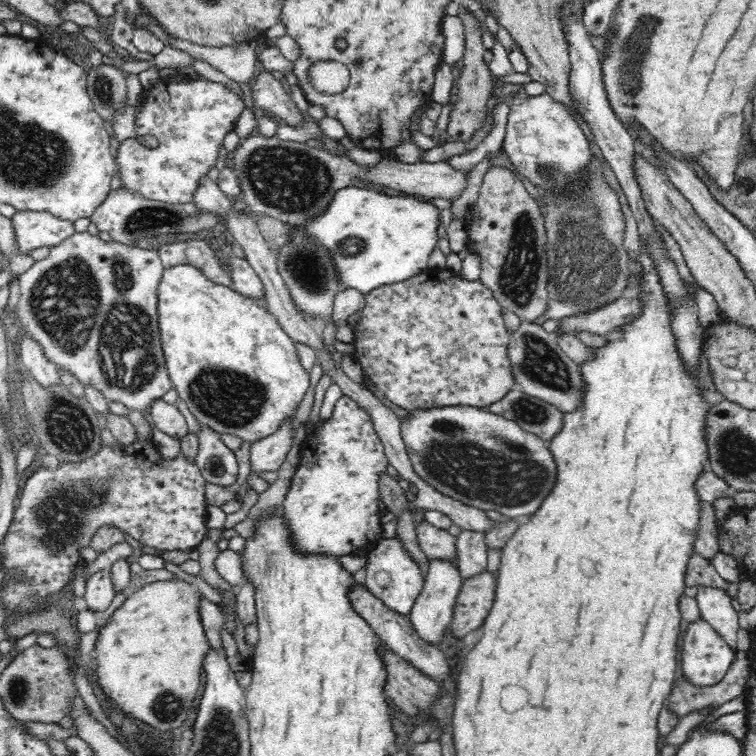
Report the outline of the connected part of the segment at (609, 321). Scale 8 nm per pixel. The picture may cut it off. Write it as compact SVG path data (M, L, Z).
M620 298L612 304L602 306L598 310L580 312L576 316L561 318L558 328L552 334L555 336L576 336L576 334L606 335L610 330L617 329L620 325L631 321L640 312L640 305L636 298Z

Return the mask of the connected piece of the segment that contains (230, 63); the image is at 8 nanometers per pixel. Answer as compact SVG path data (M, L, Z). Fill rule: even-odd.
M160 26L160 30L166 36L166 42L170 48L182 50L198 62L210 64L214 70L222 72L226 78L246 86L253 82L254 68L256 68L256 45L255 42L238 43L221 47L196 44L188 40L171 36L166 29Z

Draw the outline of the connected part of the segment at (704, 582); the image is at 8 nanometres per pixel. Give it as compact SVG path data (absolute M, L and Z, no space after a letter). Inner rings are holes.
M694 552L694 556L688 562L688 574L684 582L690 588L702 588L702 586L706 586L706 588L726 589L732 595L732 598L736 598L739 588L738 584L727 584L716 572L713 565L700 558L696 552Z

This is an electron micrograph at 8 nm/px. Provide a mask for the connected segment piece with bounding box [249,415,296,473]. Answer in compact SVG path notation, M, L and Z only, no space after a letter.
M288 415L276 432L251 443L249 458L252 473L277 471L280 468L296 440L294 420L294 415Z

